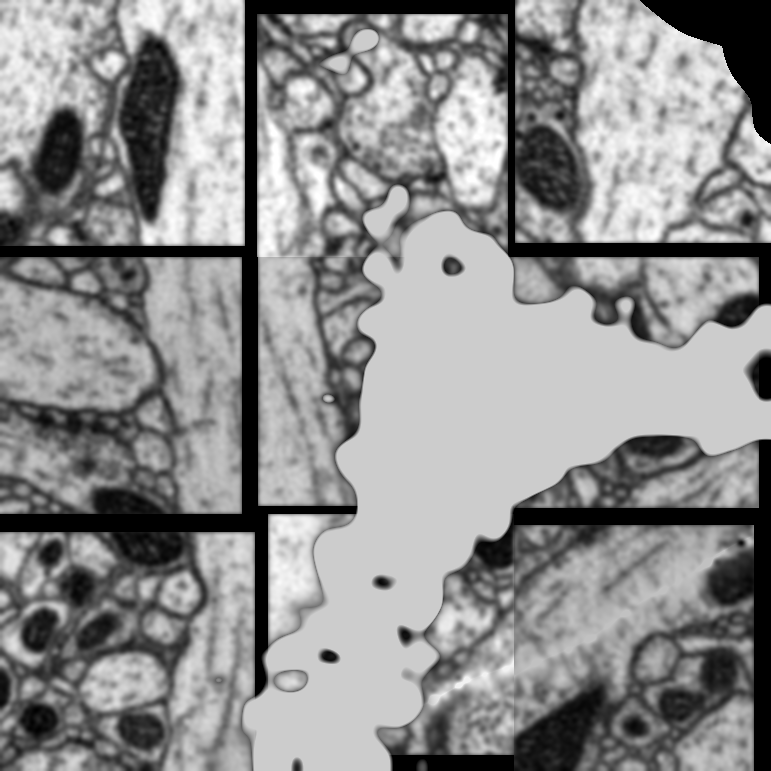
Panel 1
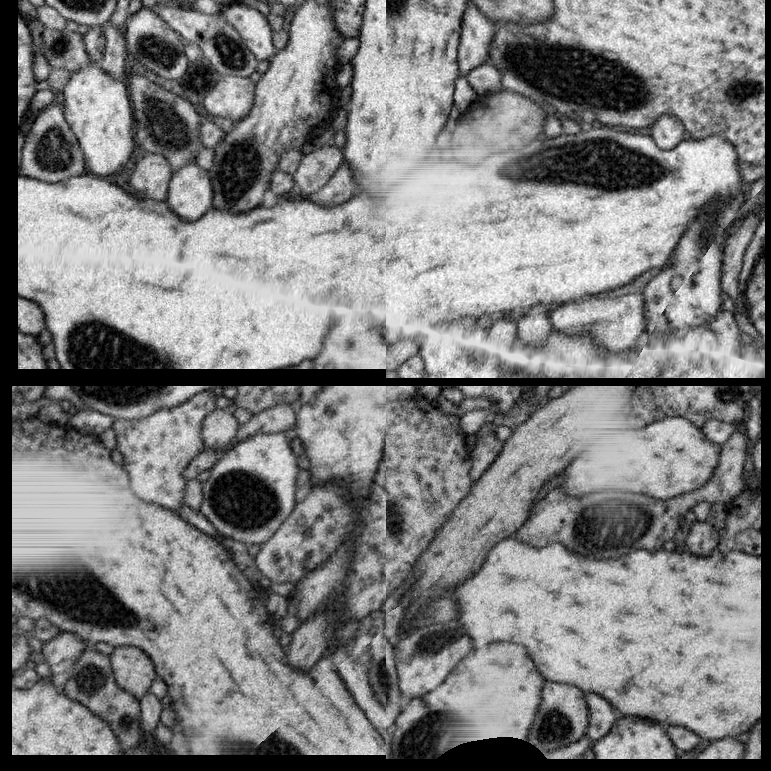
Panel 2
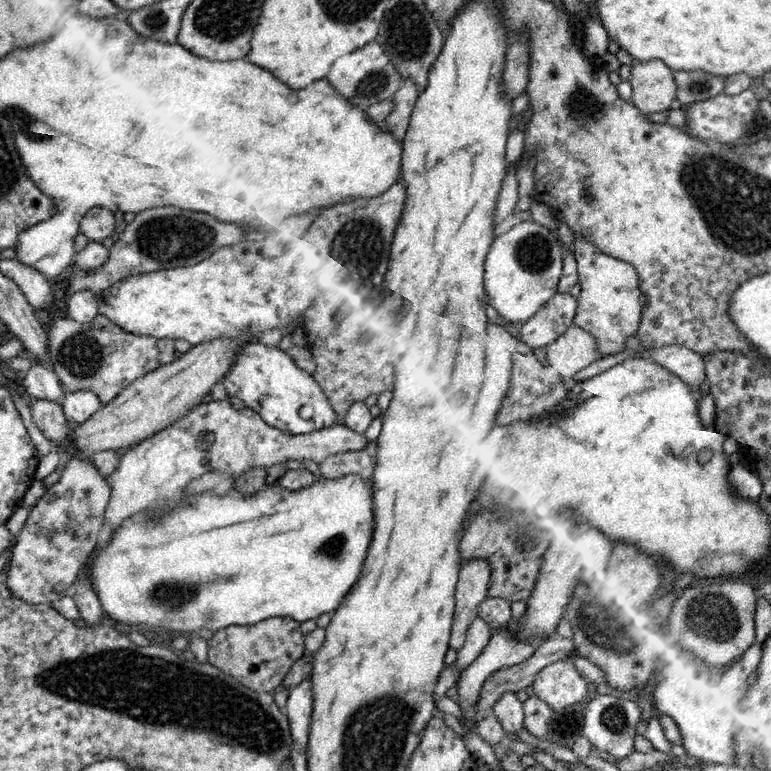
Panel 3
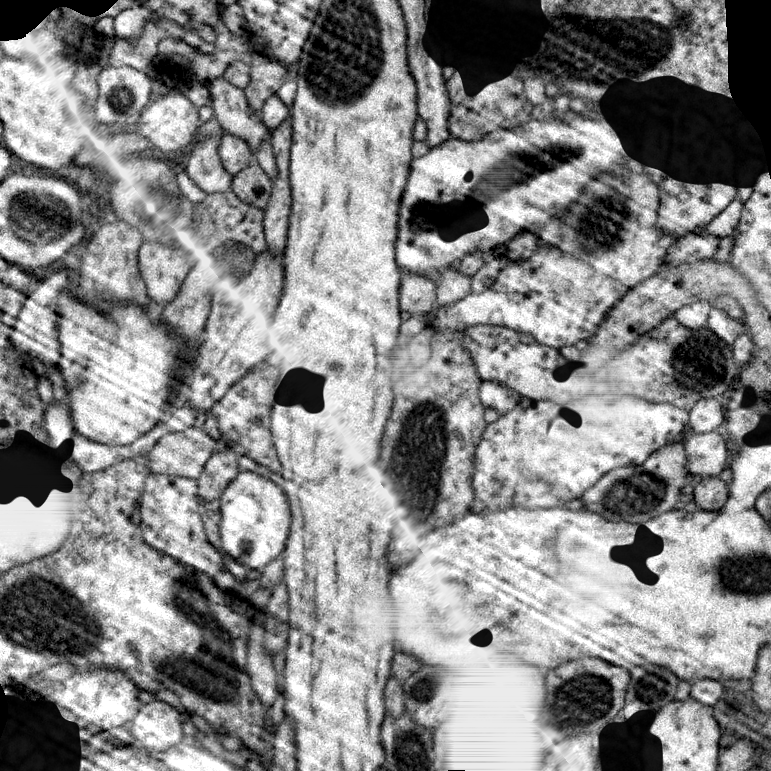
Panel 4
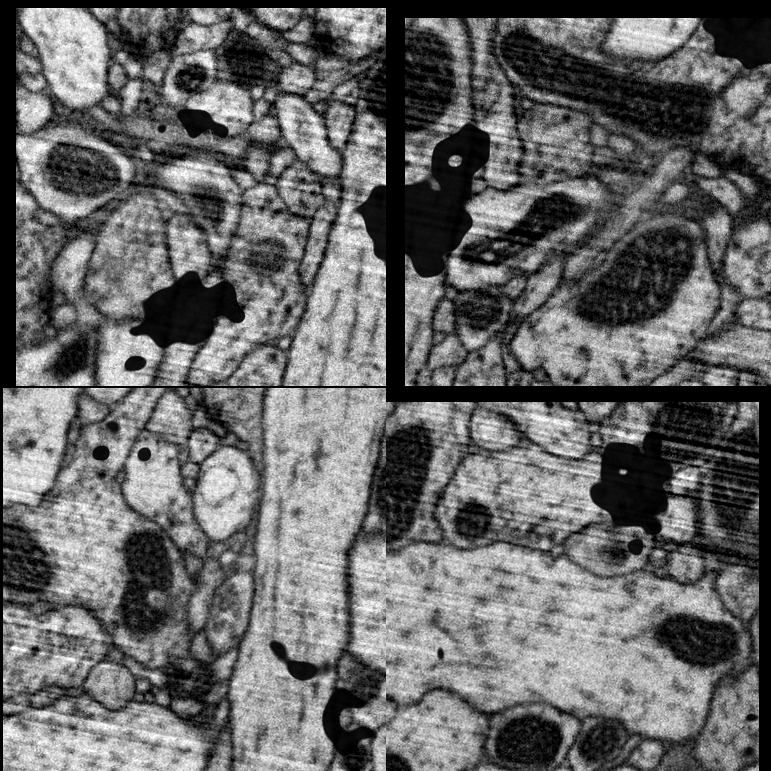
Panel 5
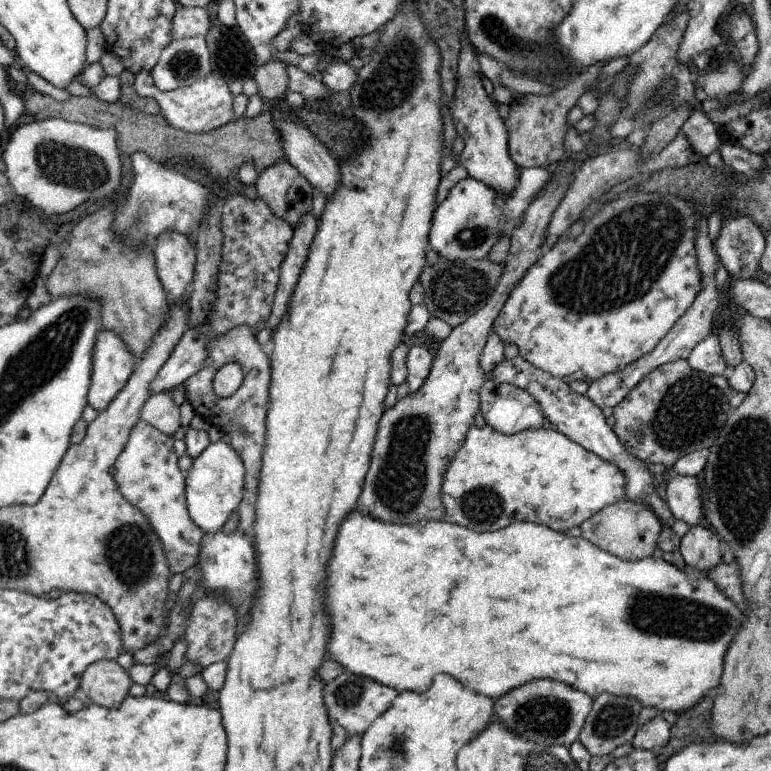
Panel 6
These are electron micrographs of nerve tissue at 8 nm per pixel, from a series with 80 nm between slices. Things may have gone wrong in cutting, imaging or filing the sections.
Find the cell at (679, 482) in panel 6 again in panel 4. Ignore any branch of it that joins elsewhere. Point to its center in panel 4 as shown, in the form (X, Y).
(707, 452)

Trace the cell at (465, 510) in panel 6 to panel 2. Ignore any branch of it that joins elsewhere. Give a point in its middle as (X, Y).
(671, 458)

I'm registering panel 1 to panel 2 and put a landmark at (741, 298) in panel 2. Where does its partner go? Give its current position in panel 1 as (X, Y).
(310, 39)

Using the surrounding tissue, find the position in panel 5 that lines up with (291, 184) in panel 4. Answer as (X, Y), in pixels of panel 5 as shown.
(340, 189)

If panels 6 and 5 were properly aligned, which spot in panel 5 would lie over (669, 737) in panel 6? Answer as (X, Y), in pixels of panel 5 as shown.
(657, 753)

